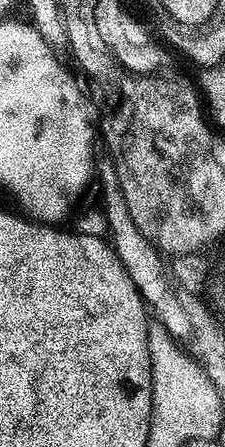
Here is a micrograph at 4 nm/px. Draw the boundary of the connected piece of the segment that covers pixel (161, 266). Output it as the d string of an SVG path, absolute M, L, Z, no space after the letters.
M107 150L100 152L101 163L97 165L97 171L101 173L101 189L107 199L105 206L106 220L108 222L109 241L118 255L118 259L125 265L126 272L129 273L134 287L142 296L143 302L147 304L148 312L152 318L159 322L163 328L177 341L190 340L189 336L189 316L188 306L179 307L179 303L171 297L171 293L165 287L167 281L163 281L163 272L167 270L164 258L159 249L152 246L150 241L144 237L137 225L133 224L133 219L129 215L129 207L125 202L124 190L117 177L115 162Z

